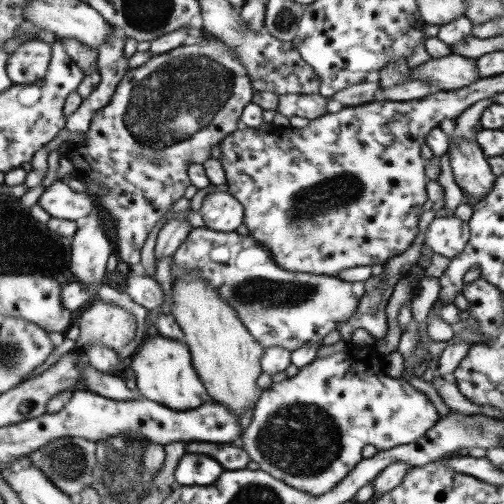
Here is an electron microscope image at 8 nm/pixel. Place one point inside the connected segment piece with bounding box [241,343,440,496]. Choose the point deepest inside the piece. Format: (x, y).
(309, 430)

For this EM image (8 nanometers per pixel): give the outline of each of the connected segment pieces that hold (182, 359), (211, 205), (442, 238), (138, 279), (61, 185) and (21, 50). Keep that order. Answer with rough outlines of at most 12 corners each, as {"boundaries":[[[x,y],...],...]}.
{"boundaries":[[[145,336],[136,391],[180,412],[210,402],[189,349]],[[228,192],[208,193],[199,213],[206,227],[234,232],[243,206]],[[454,215],[425,230],[434,254],[453,259],[469,241],[469,226]],[[127,271],[126,293],[147,310],[161,309],[164,290],[154,277]],[[56,180],[35,199],[51,218],[90,215],[94,195]],[[37,37],[9,54],[12,84],[46,77],[52,47]]]}

